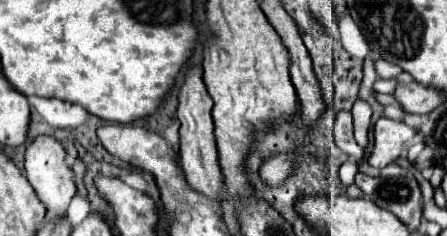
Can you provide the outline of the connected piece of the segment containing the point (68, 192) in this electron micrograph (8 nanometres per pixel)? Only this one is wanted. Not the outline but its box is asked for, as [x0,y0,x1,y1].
[24,136,76,216]

